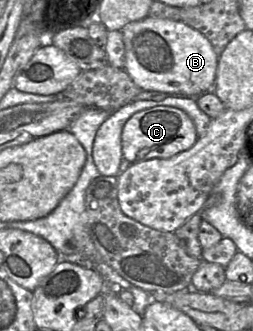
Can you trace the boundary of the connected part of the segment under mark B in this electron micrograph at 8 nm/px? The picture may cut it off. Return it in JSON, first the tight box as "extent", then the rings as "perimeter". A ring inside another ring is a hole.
{"extent":[121,17,219,97],"perimeter":[[[146,17],[128,23],[121,32],[125,45],[125,71],[142,90],[189,97],[212,91],[219,55],[199,31],[182,21]]]}

